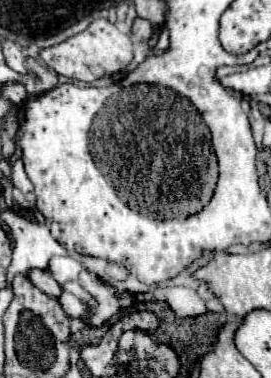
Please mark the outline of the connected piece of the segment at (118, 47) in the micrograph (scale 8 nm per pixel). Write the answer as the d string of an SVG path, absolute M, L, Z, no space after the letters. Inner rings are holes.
M97 18L83 32L67 38L65 42L39 50L39 56L59 76L91 84L101 76L111 76L123 70L133 60L133 42L129 34L117 30L113 22L109 22L107 18Z

